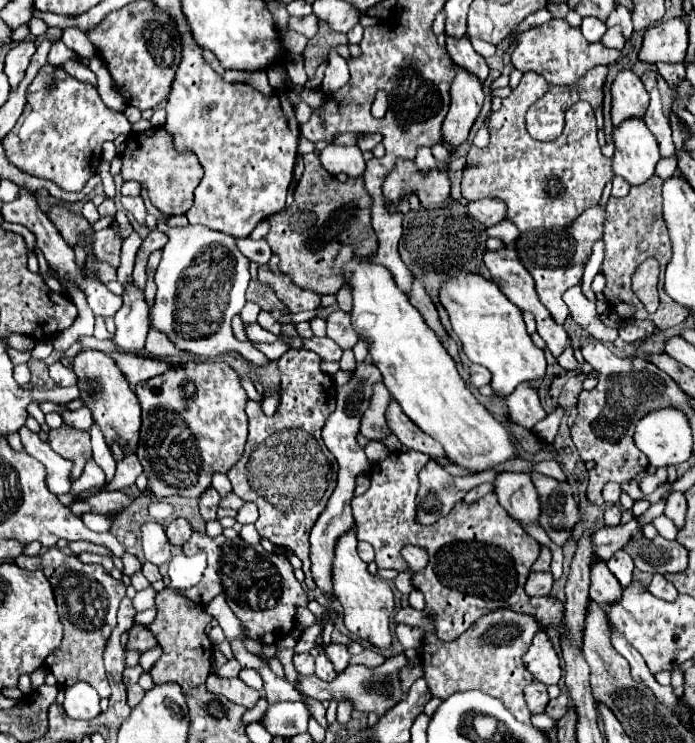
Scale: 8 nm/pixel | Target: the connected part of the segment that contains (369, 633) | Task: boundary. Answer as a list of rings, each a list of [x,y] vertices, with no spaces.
[[[349,530],[343,534],[335,548],[335,562],[333,562],[333,588],[337,594],[337,600],[343,606],[343,622],[345,628],[359,636],[361,640],[371,642],[377,648],[391,648],[391,630],[389,630],[389,618],[395,612],[395,596],[387,580],[379,576],[371,576],[367,570],[367,564],[357,554],[357,538],[355,530]]]

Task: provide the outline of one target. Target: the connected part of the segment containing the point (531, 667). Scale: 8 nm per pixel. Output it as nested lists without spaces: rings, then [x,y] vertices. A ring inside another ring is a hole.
[[[543,630],[539,634],[535,634],[531,648],[523,656],[523,664],[537,682],[557,684],[561,678],[559,656],[553,650],[553,644],[551,644],[547,632],[543,632]]]

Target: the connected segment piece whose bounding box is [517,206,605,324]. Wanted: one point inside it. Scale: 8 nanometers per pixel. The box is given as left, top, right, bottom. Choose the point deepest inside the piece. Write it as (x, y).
(555, 261)

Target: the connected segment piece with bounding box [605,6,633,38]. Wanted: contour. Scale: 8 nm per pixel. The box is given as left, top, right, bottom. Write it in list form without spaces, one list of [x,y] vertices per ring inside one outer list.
[[[617,6],[617,8],[609,14],[609,18],[607,18],[607,22],[605,22],[605,24],[619,24],[619,26],[623,28],[625,38],[629,38],[629,36],[631,36],[631,32],[633,32],[631,12],[629,12],[625,6]]]

